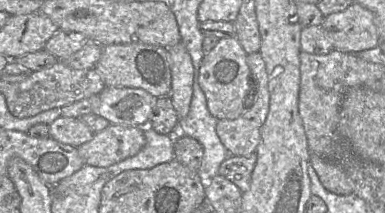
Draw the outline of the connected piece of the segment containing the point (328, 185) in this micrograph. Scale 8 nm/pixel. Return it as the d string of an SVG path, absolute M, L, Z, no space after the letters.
M311 153L310 163L326 190L337 195L353 194L354 183L340 167Z

